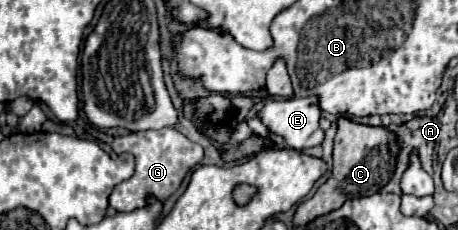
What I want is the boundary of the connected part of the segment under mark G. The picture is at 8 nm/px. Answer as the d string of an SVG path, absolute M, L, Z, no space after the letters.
M172 127L150 129L150 131L134 131L124 137L116 137L112 143L114 151L128 151L136 157L136 173L114 187L110 195L110 207L116 211L134 211L146 205L146 193L154 193L160 201L168 199L184 181L186 173L192 171L204 157L204 149L198 143L192 143L180 131Z

